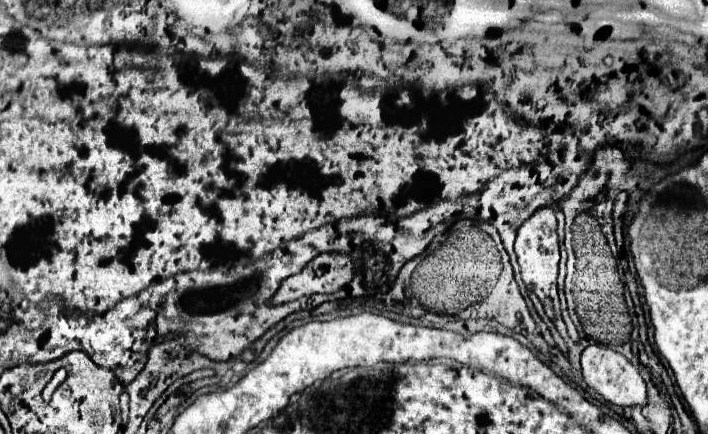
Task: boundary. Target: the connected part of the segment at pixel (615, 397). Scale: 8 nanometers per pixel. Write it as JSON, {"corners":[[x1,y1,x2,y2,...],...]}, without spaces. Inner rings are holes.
{"corners":[[591,344,581,354,581,368,583,368,585,384,589,388,597,390,607,402,617,404,617,406,635,406,635,404,647,402,645,382,643,382,641,374,623,354,607,348,607,346,601,346,601,344]]}

